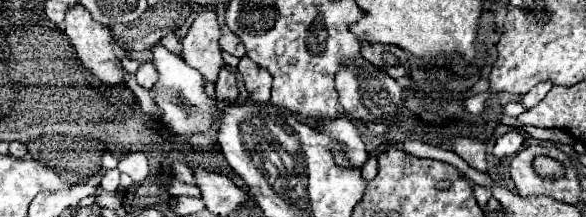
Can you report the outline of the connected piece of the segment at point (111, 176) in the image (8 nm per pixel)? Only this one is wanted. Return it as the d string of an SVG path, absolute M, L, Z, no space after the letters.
M108 170L108 172L102 176L100 186L102 186L104 190L108 190L108 192L114 192L114 190L118 190L118 180L120 180L120 172L118 172L118 170Z

